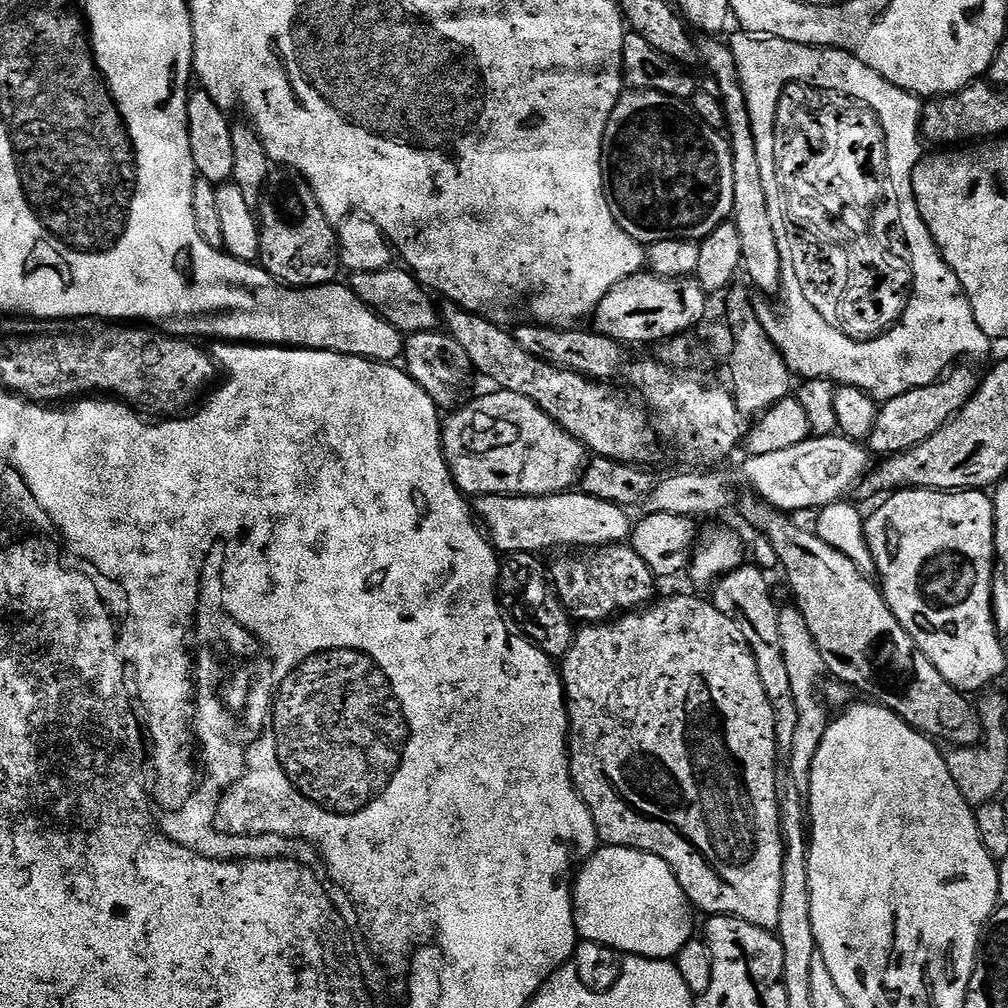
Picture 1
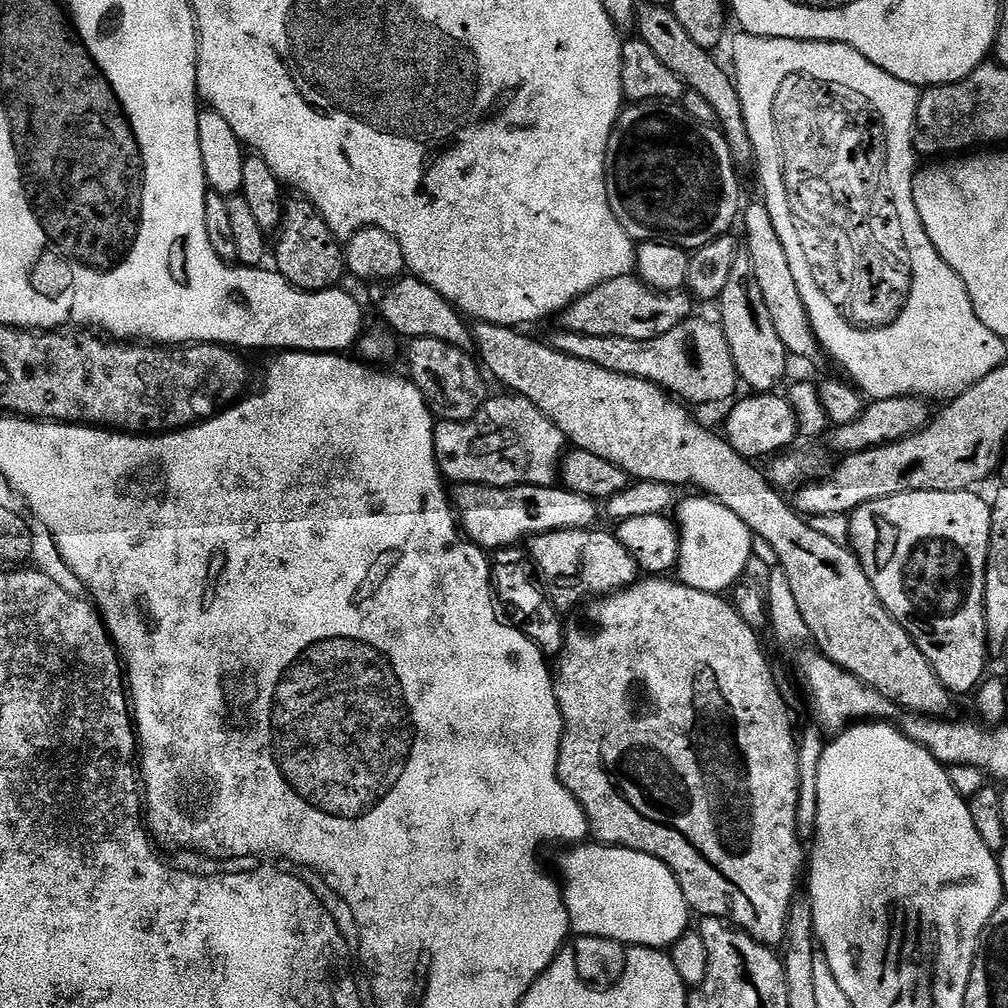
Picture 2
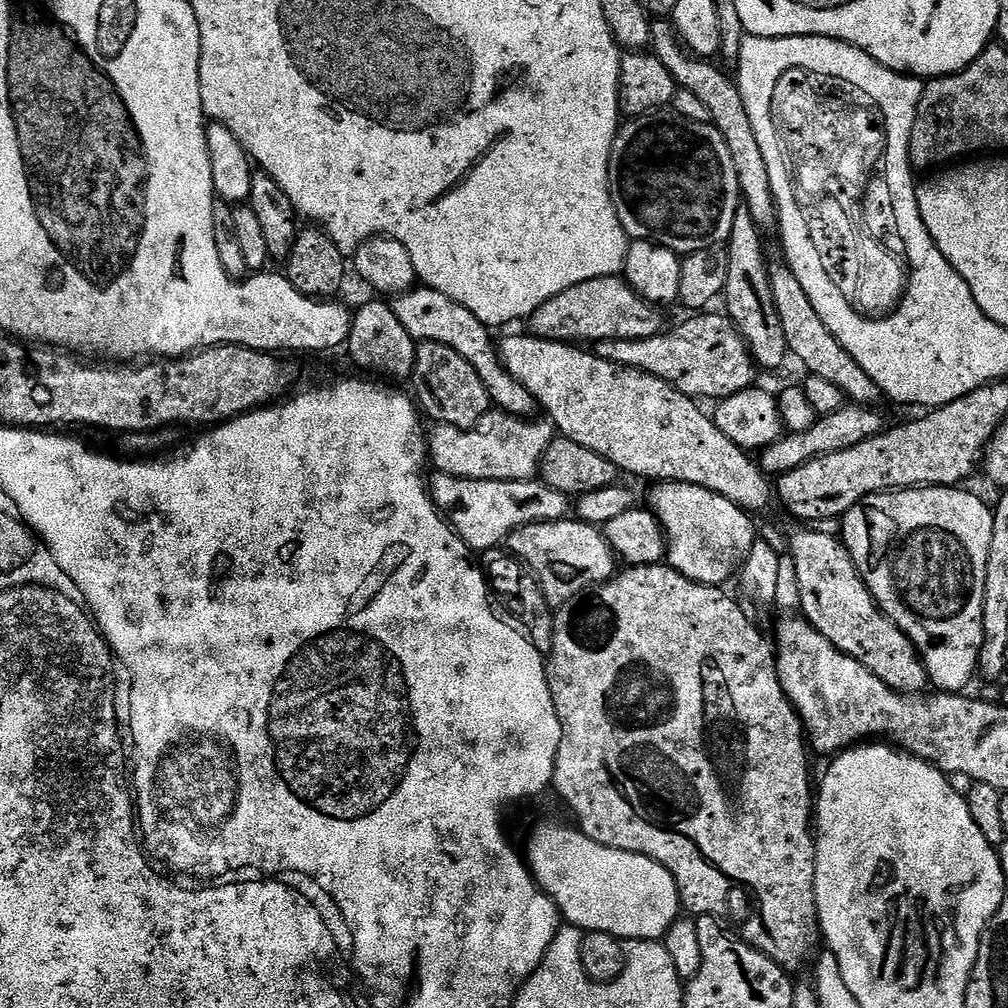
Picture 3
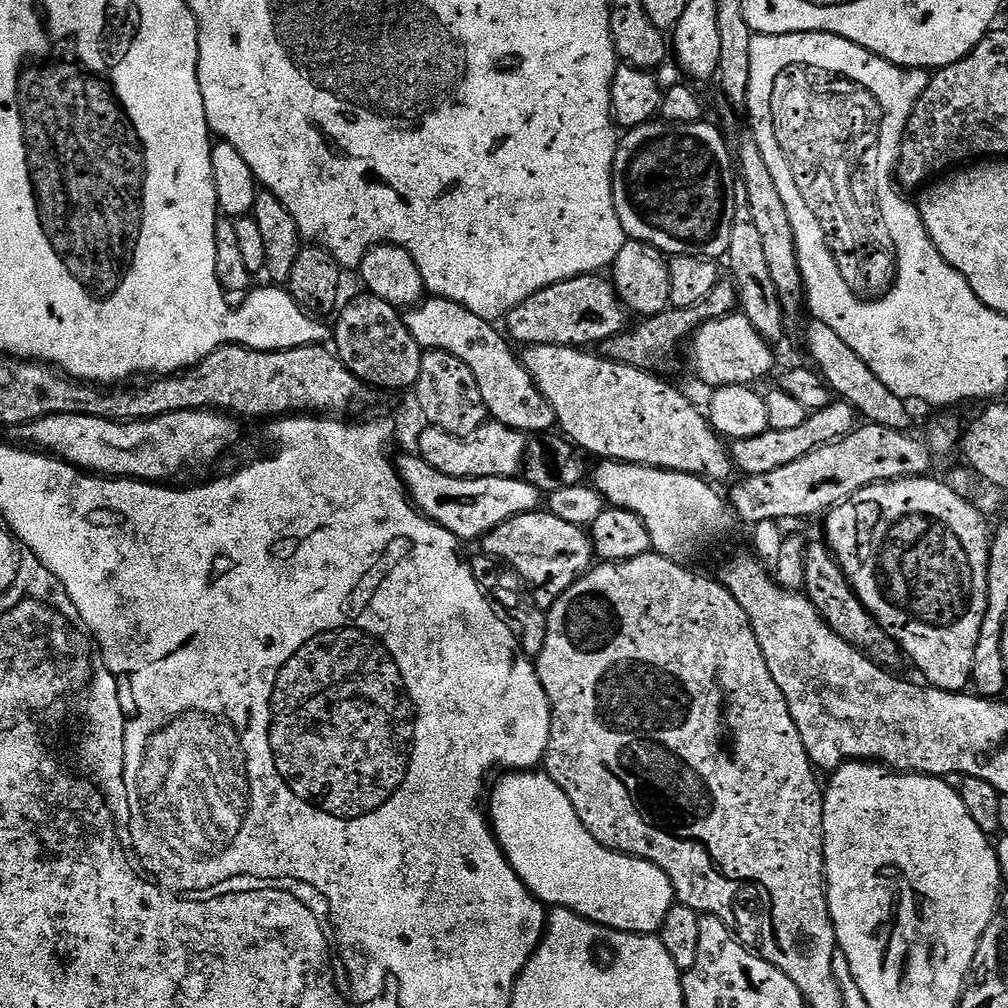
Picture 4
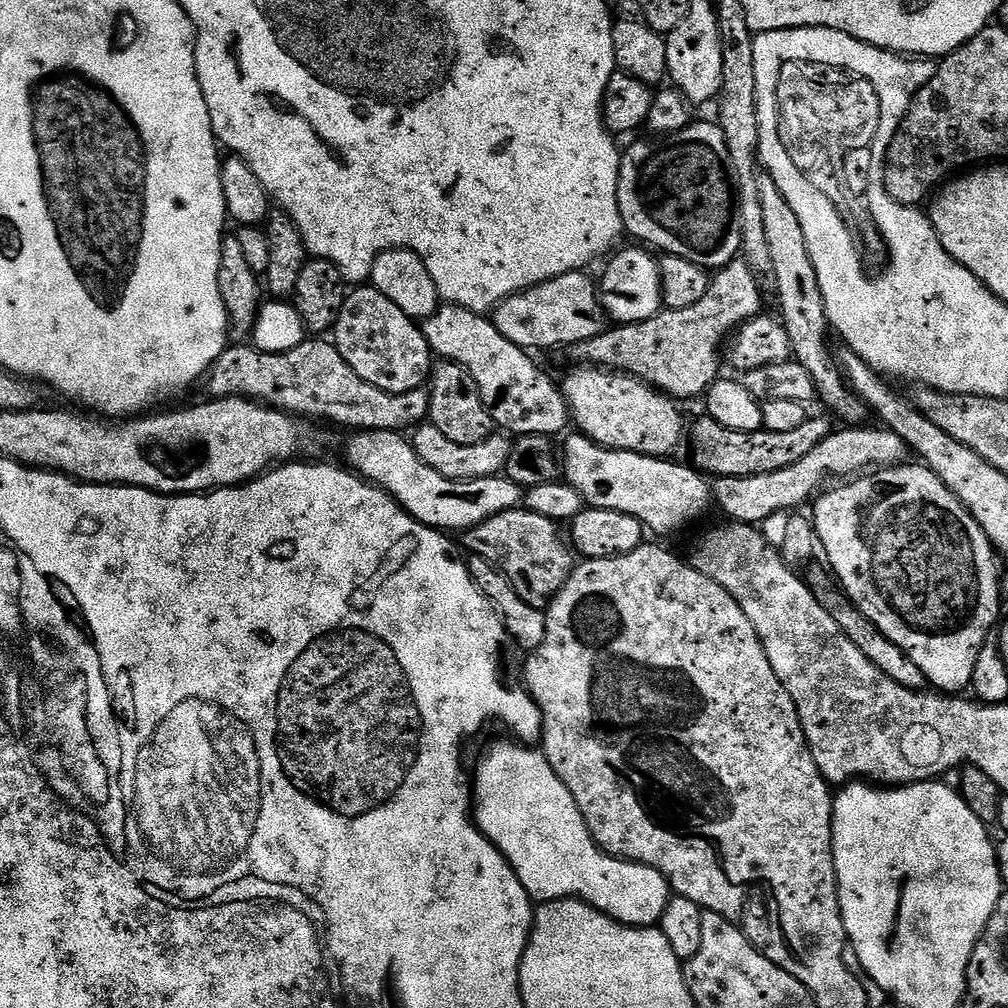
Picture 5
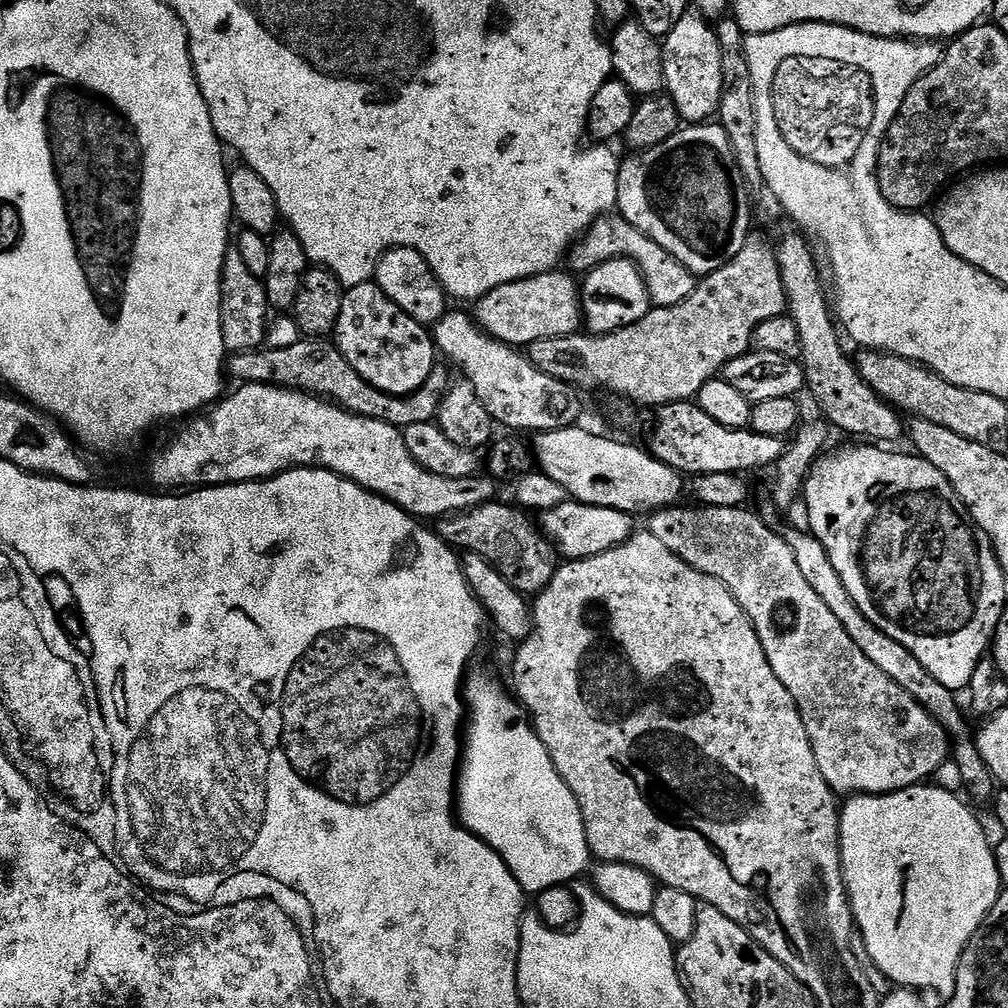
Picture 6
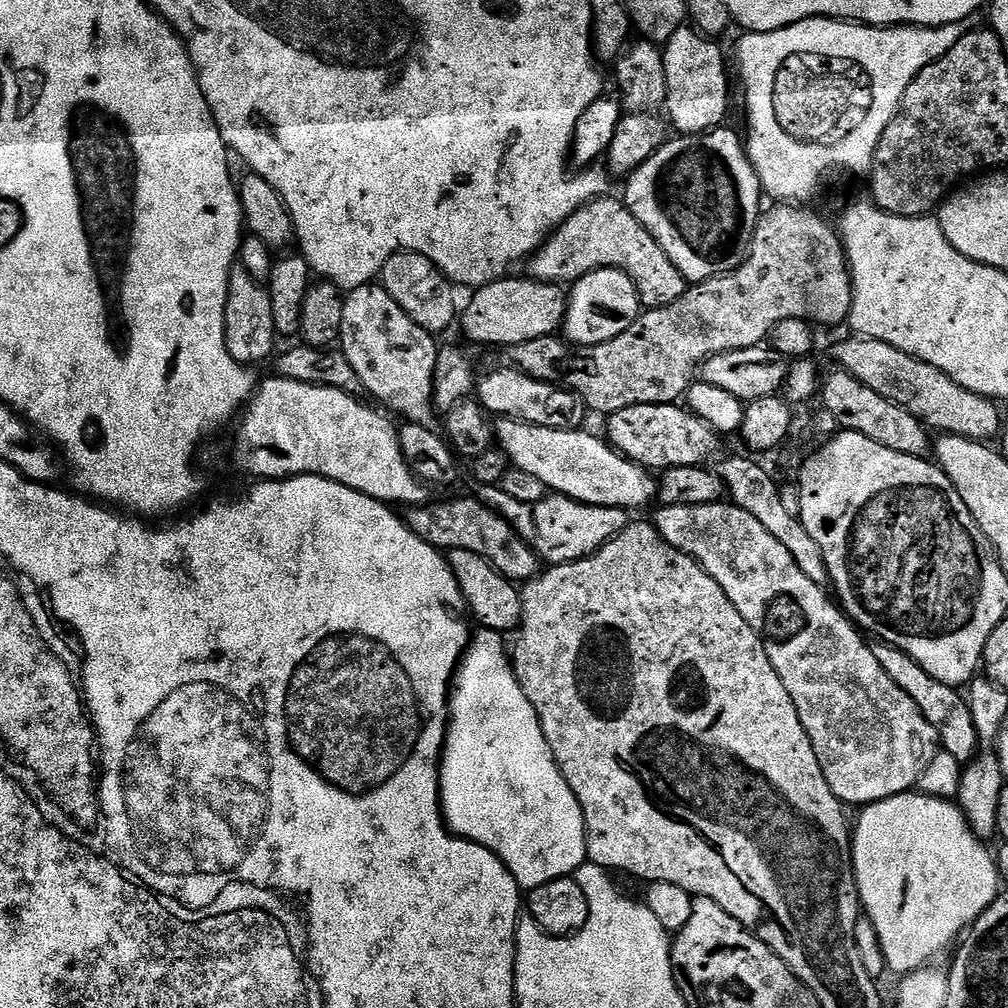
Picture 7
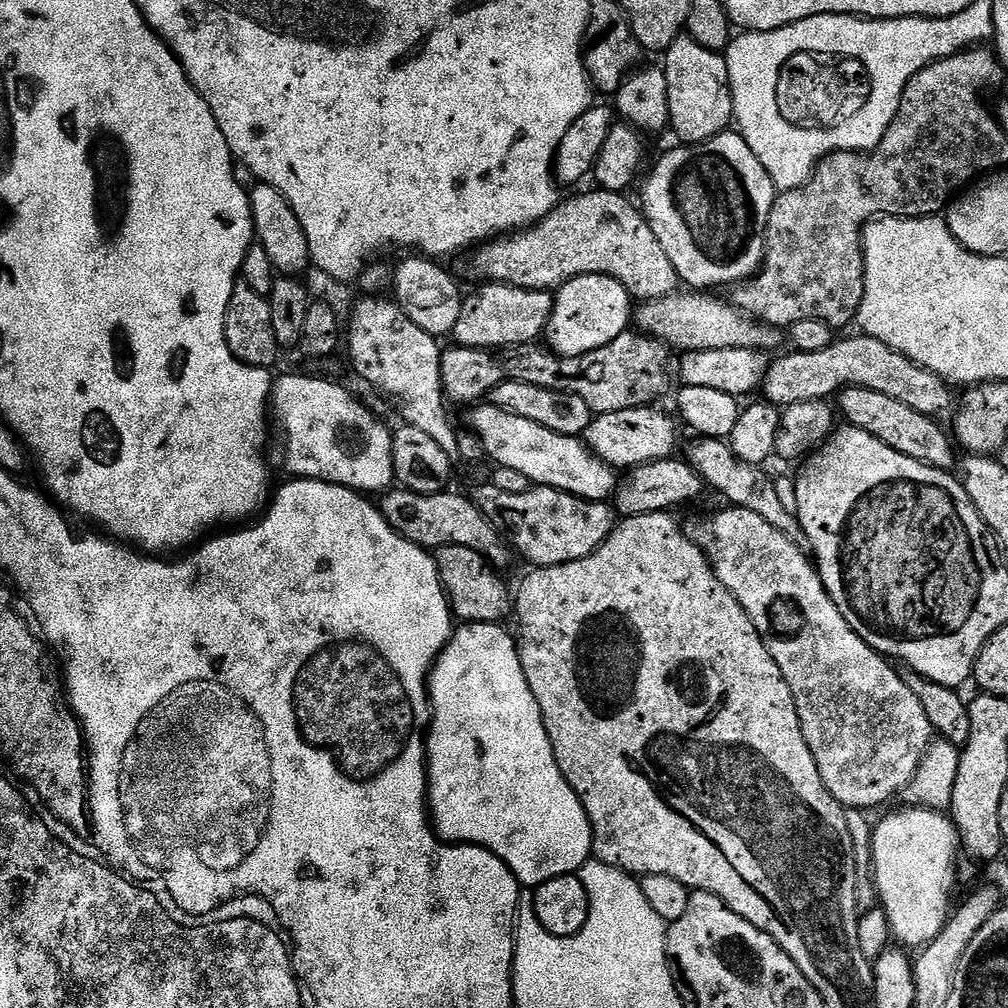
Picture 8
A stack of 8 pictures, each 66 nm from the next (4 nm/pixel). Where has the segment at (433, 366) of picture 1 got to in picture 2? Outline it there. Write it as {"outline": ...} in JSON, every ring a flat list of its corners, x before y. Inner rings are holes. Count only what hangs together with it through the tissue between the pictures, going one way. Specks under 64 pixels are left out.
{"outline":[[421,336,409,339,407,344,408,364,420,375,420,377,415,377,414,383,424,395,424,400,428,403,433,417,462,422,468,420,483,406,486,393,484,393,482,381,459,380,458,377,452,376,455,372,472,372,478,368,477,361,473,357,472,361,465,349,454,346,450,342,438,342,438,338,422,338],[439,372,444,377,436,376]]}

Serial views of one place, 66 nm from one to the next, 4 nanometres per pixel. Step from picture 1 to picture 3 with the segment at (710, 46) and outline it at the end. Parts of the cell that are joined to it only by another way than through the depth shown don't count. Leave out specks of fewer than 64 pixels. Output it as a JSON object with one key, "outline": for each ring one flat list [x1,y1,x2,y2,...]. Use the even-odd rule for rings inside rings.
{"outline":[[773,263,768,269,768,278,774,296,774,306,782,330,786,334,788,351,793,357,797,356,800,359,801,366,805,368,803,371,809,376,826,378,826,382,838,386,838,390,842,390,845,398,853,404,879,405,879,400,882,400,880,387,874,382,874,378,870,378,870,374,866,374,866,370,862,370,862,366,858,366,858,362,854,362,854,358,850,358,848,349,842,346,842,342,834,338,830,330,826,330,822,318,818,318,818,310,810,306,810,298,806,298,802,282,798,282,798,278,787,263]]}

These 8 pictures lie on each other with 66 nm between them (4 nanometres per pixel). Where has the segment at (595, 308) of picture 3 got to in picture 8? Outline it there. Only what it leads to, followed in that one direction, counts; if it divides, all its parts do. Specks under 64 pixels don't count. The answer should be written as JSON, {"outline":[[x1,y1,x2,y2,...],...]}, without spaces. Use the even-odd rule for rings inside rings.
{"outline":[[484,282,477,292,464,296,462,314,450,334,461,348,491,348,503,350,519,344,531,344,545,335,548,320,552,316,551,291,520,289,510,284]]}

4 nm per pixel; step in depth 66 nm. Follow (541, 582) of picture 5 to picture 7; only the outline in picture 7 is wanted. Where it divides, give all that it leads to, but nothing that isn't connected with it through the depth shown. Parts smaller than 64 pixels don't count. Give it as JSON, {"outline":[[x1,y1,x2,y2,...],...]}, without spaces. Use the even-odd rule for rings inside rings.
{"outline":[[477,498,448,500,445,504,429,502,409,507,407,512,406,523,408,528,418,538,422,538,430,546,441,550,470,550,474,554,478,554,478,558,486,558,486,562,490,562,490,566,494,566,496,573,499,576,506,577,507,580,513,582,535,580,541,571,542,560,536,555,535,549,531,548,499,513,493,512,491,508,488,508]]}

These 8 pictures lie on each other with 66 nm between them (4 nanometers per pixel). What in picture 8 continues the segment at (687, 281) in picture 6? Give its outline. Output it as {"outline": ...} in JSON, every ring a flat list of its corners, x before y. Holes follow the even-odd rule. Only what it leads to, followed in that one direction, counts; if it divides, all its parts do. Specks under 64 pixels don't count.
{"outline":[[594,190,561,201,531,228,481,245,473,253,471,272,482,282,551,292,576,276,598,274,622,282,636,302,666,298,677,291,680,275,666,258,662,242,654,238,643,211,623,193]]}

